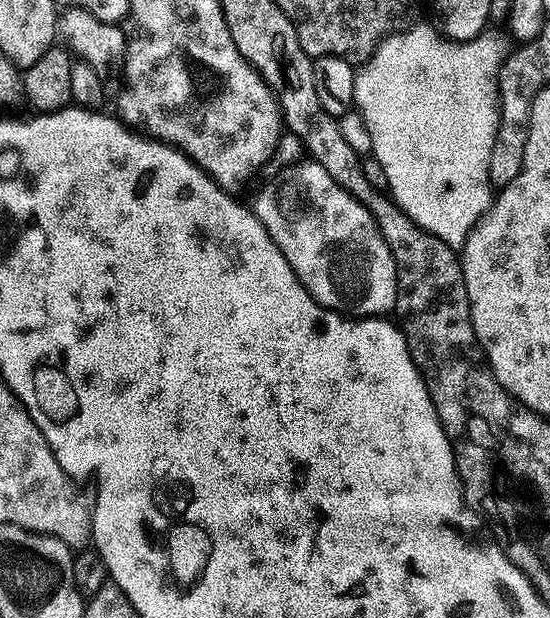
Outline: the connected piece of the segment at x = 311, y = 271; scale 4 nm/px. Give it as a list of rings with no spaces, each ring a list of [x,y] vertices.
[[[305,161],[305,163],[296,163],[293,167],[288,167],[285,171],[278,172],[277,175],[257,193],[254,210],[258,221],[262,221],[266,233],[270,233],[274,245],[278,245],[278,249],[282,249],[282,257],[286,257],[286,261],[290,261],[290,269],[294,269],[298,281],[302,281],[302,285],[307,289],[308,294],[311,295],[313,299],[317,299],[323,307],[328,307],[331,311],[339,311],[349,317],[384,317],[395,308],[396,262],[390,253],[390,249],[386,245],[386,241],[382,237],[382,233],[378,229],[378,225],[374,221],[374,217],[355,197],[350,193],[346,193],[346,189],[342,189],[342,185],[338,185],[338,181],[334,181],[334,177],[330,177],[330,173],[326,173],[326,169],[322,169],[322,165]]]

